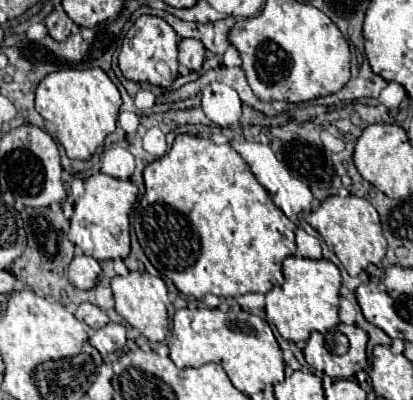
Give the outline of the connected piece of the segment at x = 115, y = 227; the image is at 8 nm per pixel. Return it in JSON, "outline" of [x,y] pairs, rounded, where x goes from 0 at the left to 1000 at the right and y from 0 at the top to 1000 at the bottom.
{"outline":[[[232,433],[203,453],[208,483],[184,503],[169,553],[165,598],[189,613],[203,638],[247,648],[305,648],[315,633],[315,528],[329,508],[334,473],[320,453],[295,453]]]}

